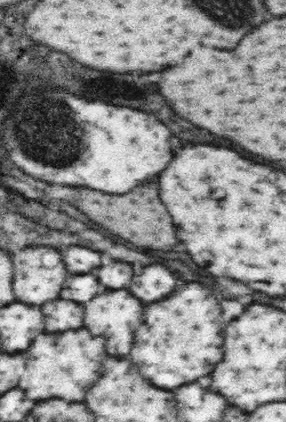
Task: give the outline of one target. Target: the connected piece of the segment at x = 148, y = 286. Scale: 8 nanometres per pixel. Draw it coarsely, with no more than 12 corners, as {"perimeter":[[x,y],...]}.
{"perimeter":[[146,266],[128,288],[144,302],[158,302],[174,292],[168,268]]}

